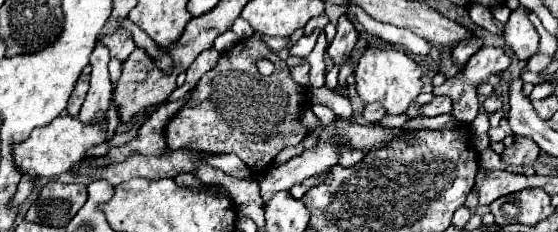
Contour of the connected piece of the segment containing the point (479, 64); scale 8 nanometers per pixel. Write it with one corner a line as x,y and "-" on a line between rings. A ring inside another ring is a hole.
482,46
464,68
448,78
442,86
434,88
436,96
450,96
454,102
452,116
464,122
472,122
480,110
478,86
492,74
500,74
510,66
510,56
502,48

